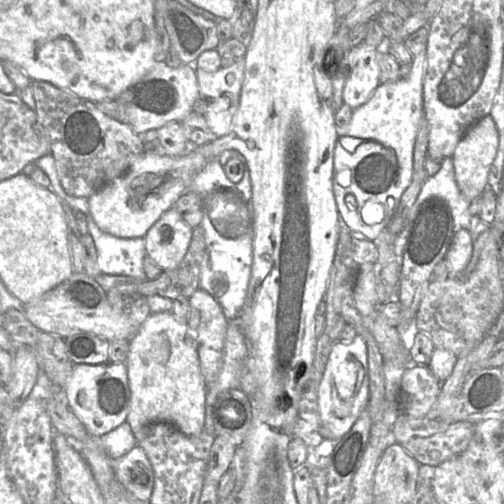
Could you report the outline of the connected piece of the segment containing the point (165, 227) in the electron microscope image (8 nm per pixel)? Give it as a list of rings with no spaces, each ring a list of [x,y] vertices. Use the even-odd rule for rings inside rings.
[[[171,207],[144,236],[146,255],[162,269],[162,272],[174,269],[187,252],[192,230],[193,228]]]

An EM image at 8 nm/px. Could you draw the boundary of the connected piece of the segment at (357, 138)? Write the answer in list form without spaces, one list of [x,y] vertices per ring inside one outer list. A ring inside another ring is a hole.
[[[425,51],[413,57],[407,78],[380,83],[368,101],[355,109],[349,125],[339,130],[334,149],[333,193],[341,219],[352,232],[375,240],[393,220],[398,203],[410,185],[413,175],[415,141],[423,117],[423,79]]]

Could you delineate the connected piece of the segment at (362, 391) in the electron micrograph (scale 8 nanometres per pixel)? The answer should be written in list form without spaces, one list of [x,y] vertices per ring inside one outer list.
[[[356,334],[350,343],[335,343],[329,354],[317,390],[318,410],[326,439],[342,438],[358,419],[369,400],[368,349],[364,338]]]

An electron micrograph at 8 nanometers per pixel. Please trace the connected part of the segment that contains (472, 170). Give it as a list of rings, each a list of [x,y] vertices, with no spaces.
[[[488,115],[467,130],[452,155],[456,182],[470,203],[488,187],[488,173],[497,147],[497,127]]]

